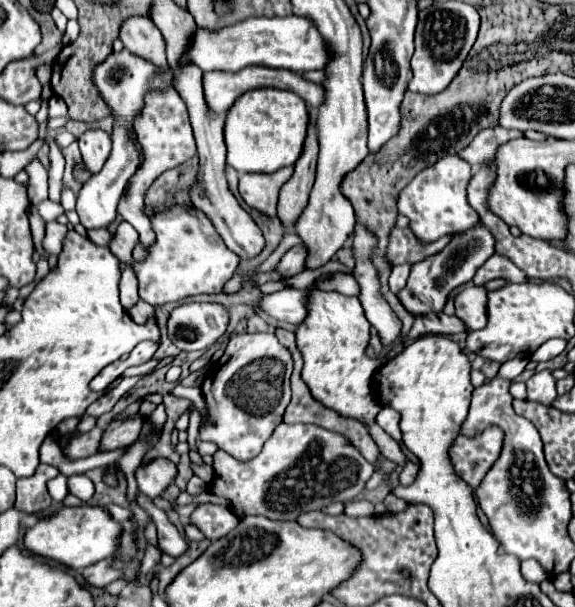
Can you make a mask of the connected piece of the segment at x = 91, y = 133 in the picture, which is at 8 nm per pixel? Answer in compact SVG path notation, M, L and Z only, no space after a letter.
M96 128L96 130L86 130L80 138L78 138L78 146L82 152L82 160L84 164L92 170L92 174L96 174L98 170L102 170L108 154L110 154L110 136Z

